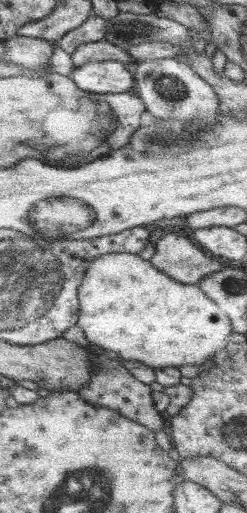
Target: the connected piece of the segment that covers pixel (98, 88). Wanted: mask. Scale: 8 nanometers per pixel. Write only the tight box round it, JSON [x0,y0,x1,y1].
[69,60,135,93]

